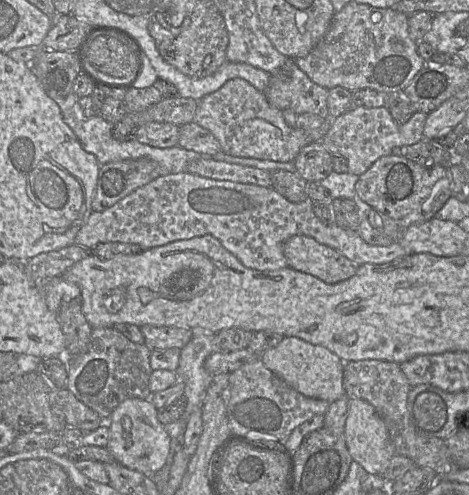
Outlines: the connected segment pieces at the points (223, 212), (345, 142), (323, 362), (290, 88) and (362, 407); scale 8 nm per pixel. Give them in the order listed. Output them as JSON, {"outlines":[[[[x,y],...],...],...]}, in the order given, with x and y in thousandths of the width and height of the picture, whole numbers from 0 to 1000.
{"outlines":[[[[399,347],[343,356],[292,380],[226,424],[196,426],[166,467],[158,493],[196,505],[226,489],[292,493],[303,507],[345,497],[380,485],[446,473],[499,515],[522,539],[546,545],[595,545],[614,539],[603,511],[606,489],[627,475],[652,475],[678,491],[695,495],[770,537],[774,533],[821,533],[855,521],[870,509],[846,487],[827,497],[789,495],[763,467],[733,463],[714,451],[684,446],[667,426],[667,410],[655,398],[642,408],[618,408],[580,378],[507,370],[482,364],[454,364]]],[[[751,216],[708,242],[687,281],[708,313],[725,313],[742,325],[742,347],[761,356],[780,347],[810,317],[834,313],[842,297],[868,295],[898,285],[910,230],[885,226],[864,251],[849,251],[823,216]]],[[[608,681],[588,701],[557,715],[563,737],[618,782],[652,802],[708,814],[736,796],[736,731],[701,705],[633,681]]],[[[612,119],[595,141],[576,149],[574,170],[561,188],[574,210],[599,224],[618,220],[631,232],[661,228],[684,238],[699,236],[701,182],[672,170],[635,137],[629,119]]],[[[765,804],[746,806],[733,879],[755,931],[791,958],[814,960],[821,954],[842,909],[819,851],[787,812]]]]}

